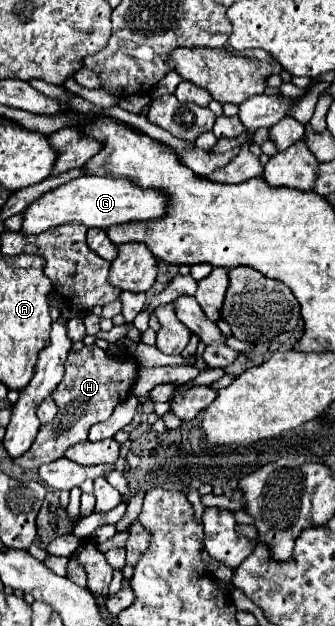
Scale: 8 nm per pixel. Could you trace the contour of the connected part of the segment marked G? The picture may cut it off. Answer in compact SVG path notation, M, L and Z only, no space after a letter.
M83 176L77 180L71 180L41 198L37 198L25 212L23 220L23 234L41 234L49 228L67 224L67 222L81 222L87 228L103 228L115 224L127 224L137 220L155 220L163 218L167 212L169 198L165 192L155 188L141 188L131 180L123 178L111 178L111 176Z

